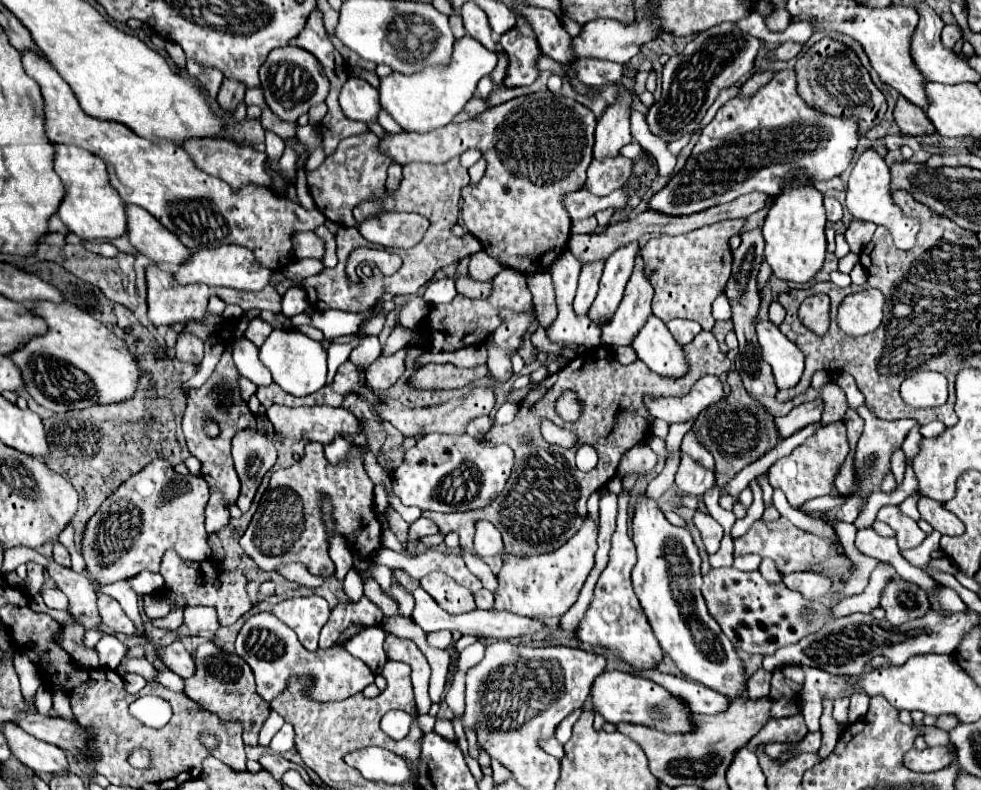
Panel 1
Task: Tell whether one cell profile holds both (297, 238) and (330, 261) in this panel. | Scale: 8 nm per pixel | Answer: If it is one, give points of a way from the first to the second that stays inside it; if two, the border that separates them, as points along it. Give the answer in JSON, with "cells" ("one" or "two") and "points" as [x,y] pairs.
{"cells":"two","points":[[313,231],[323,241],[324,244],[324,256],[321,260]]}

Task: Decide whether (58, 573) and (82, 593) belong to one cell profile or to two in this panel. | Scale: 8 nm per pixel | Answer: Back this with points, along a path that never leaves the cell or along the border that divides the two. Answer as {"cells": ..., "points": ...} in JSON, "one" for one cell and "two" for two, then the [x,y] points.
{"cells":"one","points":[[72,582]]}

